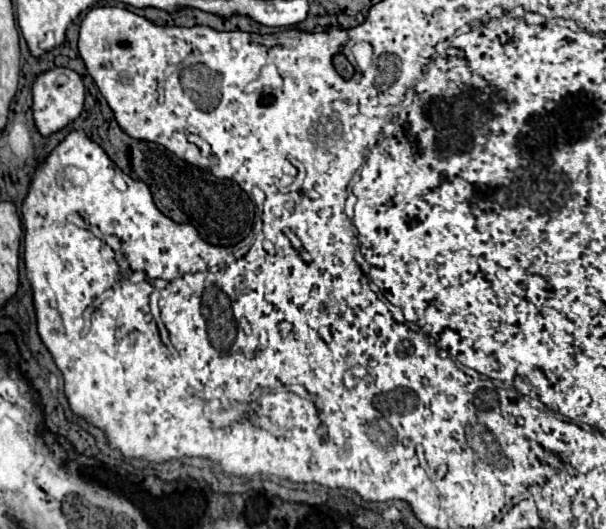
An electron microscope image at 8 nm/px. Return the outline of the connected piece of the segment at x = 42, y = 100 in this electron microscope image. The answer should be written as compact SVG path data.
M64 66L50 68L42 74L38 74L32 84L32 92L34 92L34 104L32 104L34 122L40 130L40 134L44 134L44 136L64 128L72 120L76 120L84 108L84 84L74 70L64 68Z

